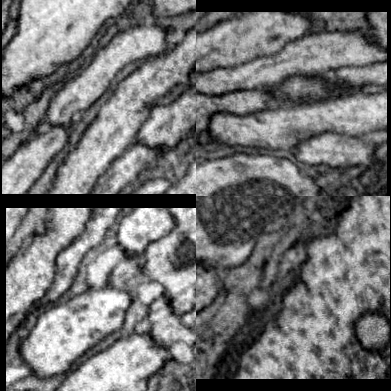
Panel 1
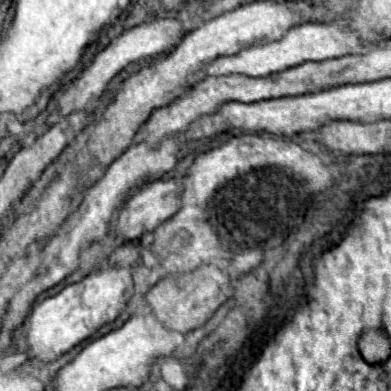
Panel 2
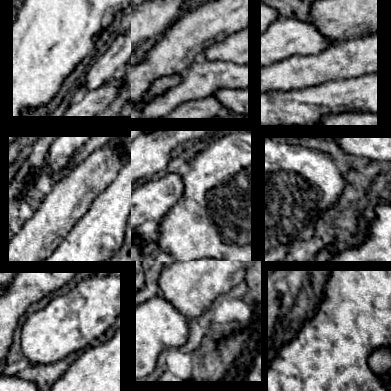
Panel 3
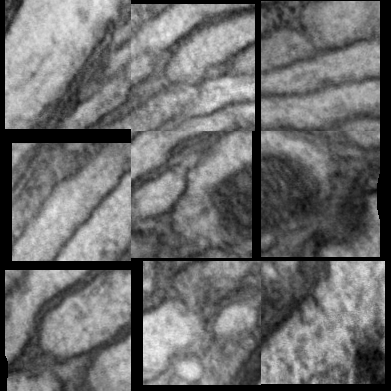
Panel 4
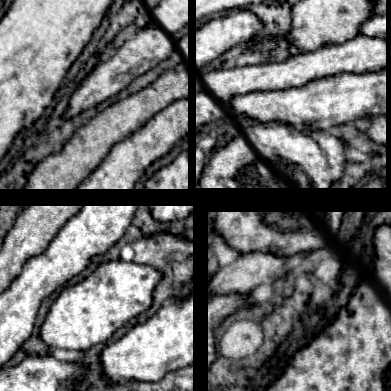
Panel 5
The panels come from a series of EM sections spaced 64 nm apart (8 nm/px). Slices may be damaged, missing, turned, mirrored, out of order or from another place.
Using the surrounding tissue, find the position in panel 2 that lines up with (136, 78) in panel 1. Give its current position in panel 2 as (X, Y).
(134, 80)

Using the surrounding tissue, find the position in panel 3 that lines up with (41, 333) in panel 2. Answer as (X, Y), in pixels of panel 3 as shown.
(30, 345)

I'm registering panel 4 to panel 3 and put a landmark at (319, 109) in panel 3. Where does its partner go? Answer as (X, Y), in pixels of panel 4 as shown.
(322, 115)

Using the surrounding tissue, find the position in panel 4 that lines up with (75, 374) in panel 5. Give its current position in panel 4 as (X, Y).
(77, 378)

